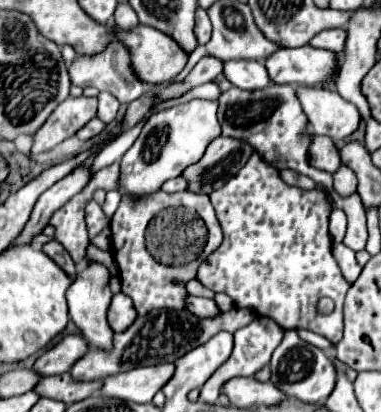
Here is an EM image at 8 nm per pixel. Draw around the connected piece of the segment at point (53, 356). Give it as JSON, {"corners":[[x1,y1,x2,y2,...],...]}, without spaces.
{"corners":[[67,335,59,345,45,351,33,365,33,371,41,377,67,373,73,363,87,351,87,343,83,343,81,335]]}

